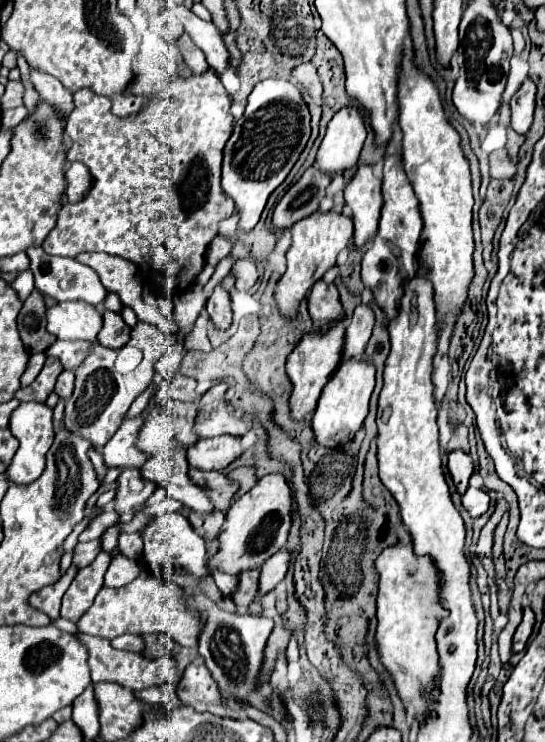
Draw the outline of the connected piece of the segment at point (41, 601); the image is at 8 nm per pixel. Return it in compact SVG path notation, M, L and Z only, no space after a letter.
M72 564L66 574L56 582L41 590L34 592L29 598L29 604L37 610L41 610L52 620L60 617L61 600L77 574L77 568Z

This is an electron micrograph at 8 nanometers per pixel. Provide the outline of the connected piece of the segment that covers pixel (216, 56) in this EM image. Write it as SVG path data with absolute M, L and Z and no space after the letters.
M184 4L178 6L178 16L180 16L188 36L192 38L192 42L204 52L208 66L218 76L222 76L226 66L230 64L230 52L228 52L228 48L224 44L224 38L220 36L220 30L212 22L200 20Z

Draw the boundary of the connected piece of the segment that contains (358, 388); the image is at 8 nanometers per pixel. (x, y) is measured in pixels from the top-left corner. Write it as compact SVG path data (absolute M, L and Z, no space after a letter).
M348 358L348 360L340 362L340 366L332 374L328 386L324 386L322 396L318 400L316 414L312 418L316 440L322 442L322 446L334 448L338 444L346 444L360 430L360 426L368 414L370 394L374 390L374 372L376 372L374 364L366 362L366 360Z

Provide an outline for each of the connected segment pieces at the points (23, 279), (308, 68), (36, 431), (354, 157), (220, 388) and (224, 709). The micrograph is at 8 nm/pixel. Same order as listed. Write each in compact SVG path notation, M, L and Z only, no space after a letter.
M24 270L18 274L18 278L14 280L14 286L12 286L18 294L18 298L24 302L28 298L28 294L34 290L34 278L30 278L30 270Z
M308 62L306 66L298 66L298 70L294 70L294 78L310 92L312 98L320 100L322 96L322 82L318 78L318 70L312 62Z
M22 402L10 418L10 430L20 440L20 448L18 448L12 464L6 470L6 478L12 484L30 484L44 472L44 458L54 442L52 410L40 402Z
M352 104L340 108L328 124L316 156L316 166L328 174L354 168L358 164L364 140L366 124L362 110Z
M220 382L220 384L212 386L200 398L198 422L194 426L194 430L198 430L200 438L214 438L214 436L222 436L222 434L244 436L250 430L244 416L228 412L226 392L228 392L228 384Z
M192 662L182 676L182 682L178 686L178 698L182 704L192 706L196 712L210 712L214 716L222 718L242 718L242 712L238 706L234 706L230 700L222 700L222 694L218 690L218 684L214 678L210 678L210 672L204 664Z

